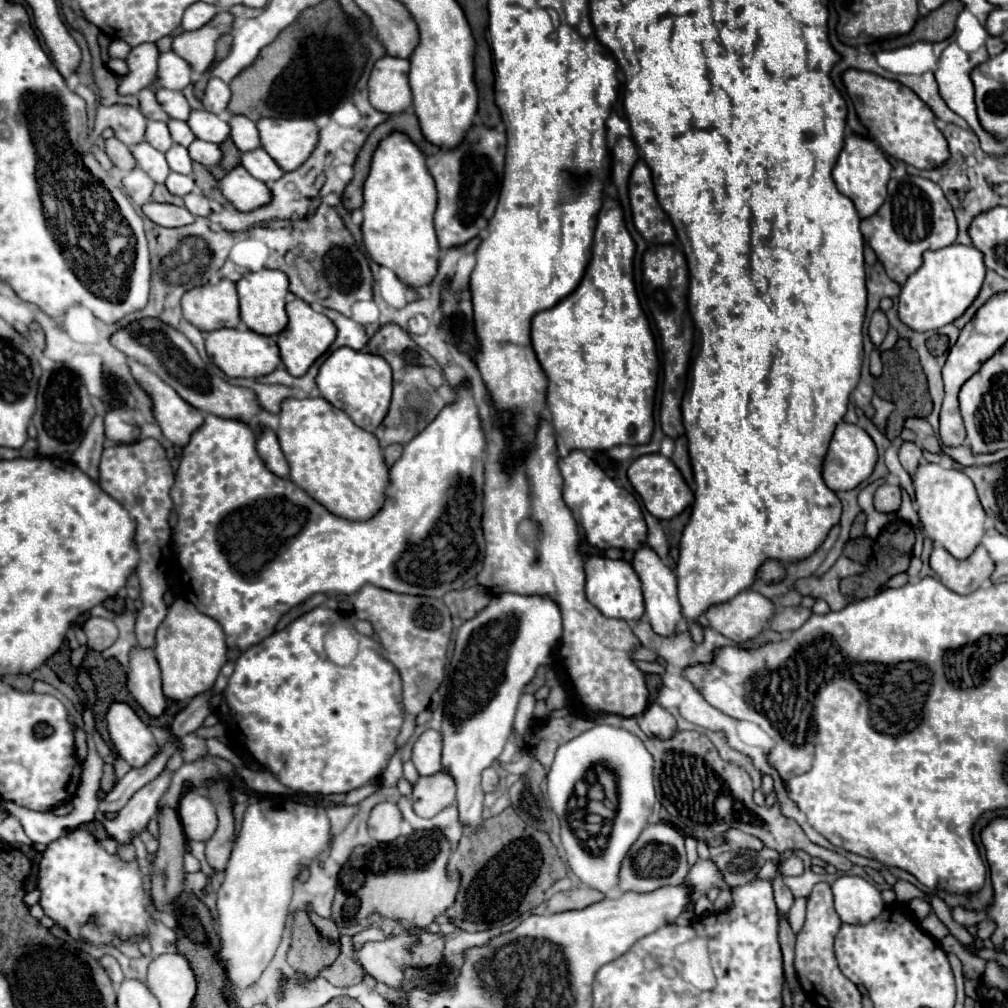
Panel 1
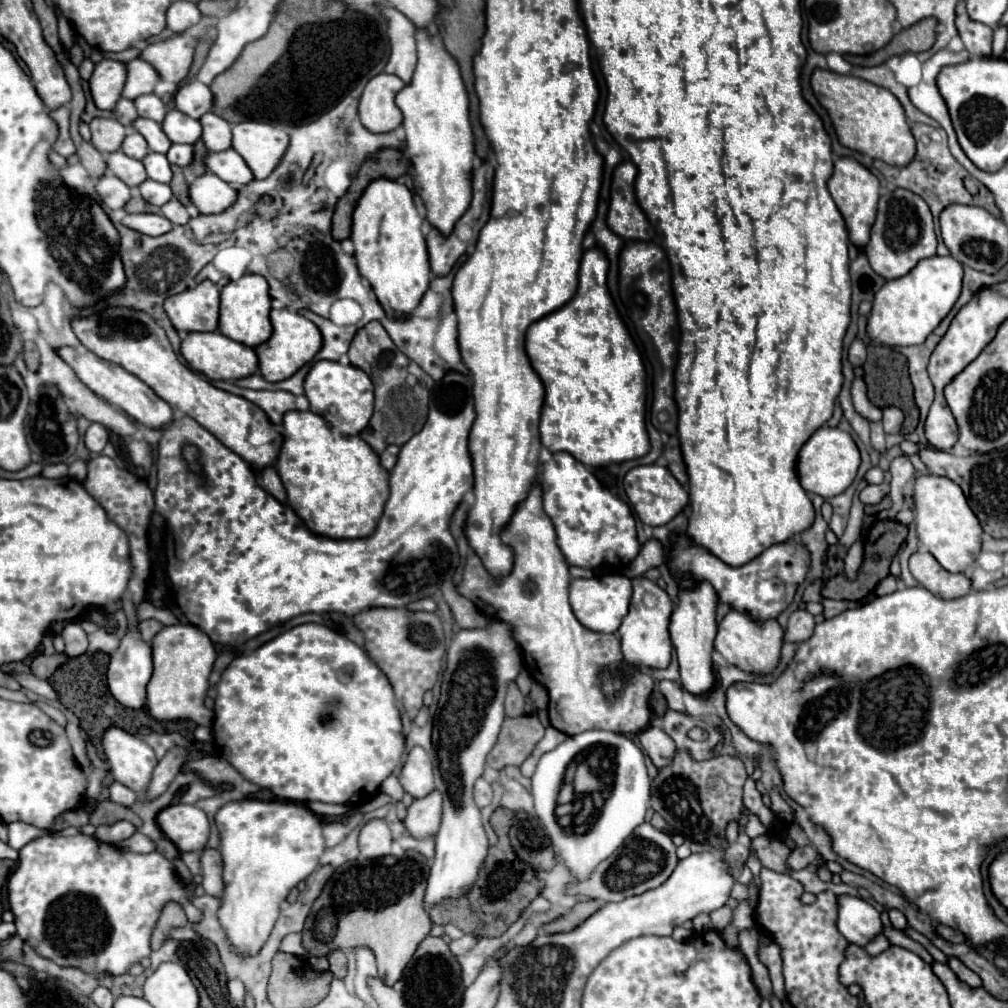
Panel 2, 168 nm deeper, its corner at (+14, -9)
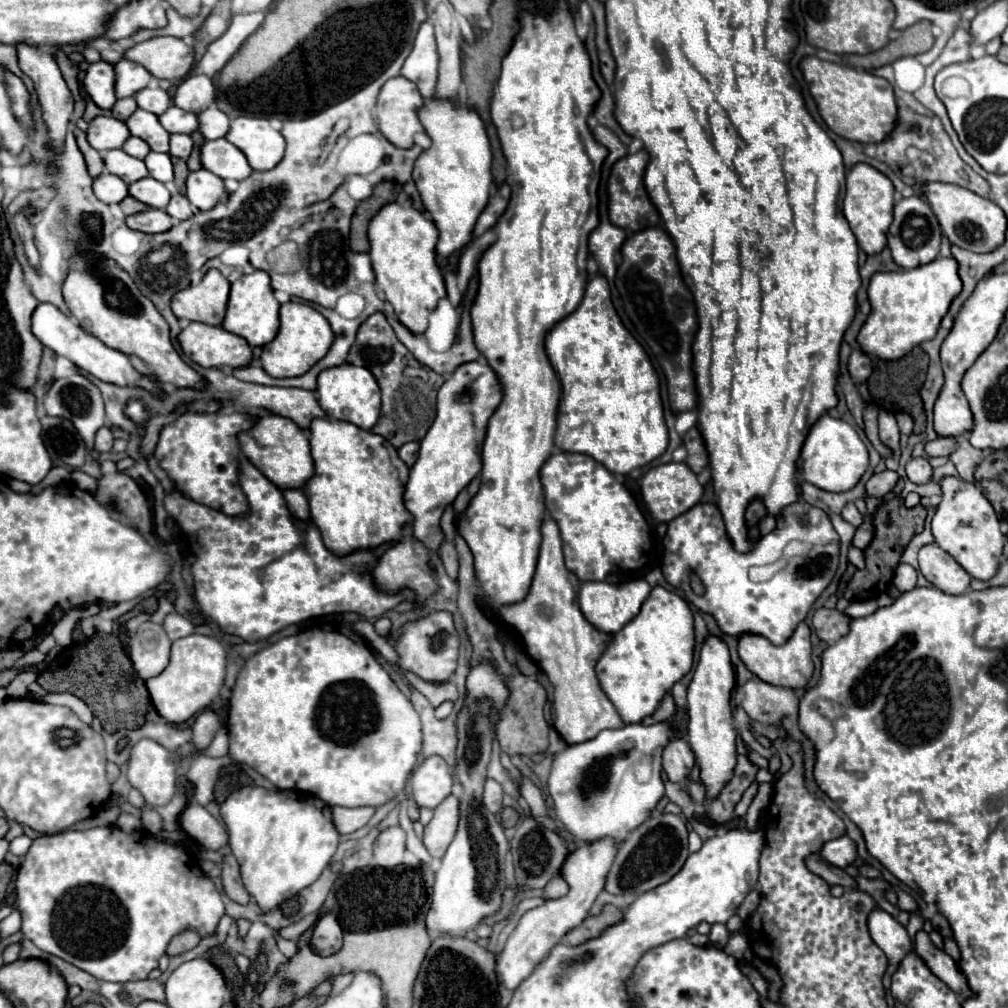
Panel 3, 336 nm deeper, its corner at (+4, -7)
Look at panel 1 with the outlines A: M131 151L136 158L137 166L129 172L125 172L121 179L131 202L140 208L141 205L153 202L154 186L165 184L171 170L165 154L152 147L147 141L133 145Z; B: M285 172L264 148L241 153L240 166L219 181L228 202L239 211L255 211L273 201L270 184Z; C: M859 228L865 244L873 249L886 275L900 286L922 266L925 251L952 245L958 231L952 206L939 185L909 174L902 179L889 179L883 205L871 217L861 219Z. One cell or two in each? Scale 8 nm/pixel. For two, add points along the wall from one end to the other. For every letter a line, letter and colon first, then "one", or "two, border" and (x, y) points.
A: two, border (137, 166), (147, 174), (157, 183)
B: two, border (240, 166), (243, 166), (255, 178), (269, 185)
C: one

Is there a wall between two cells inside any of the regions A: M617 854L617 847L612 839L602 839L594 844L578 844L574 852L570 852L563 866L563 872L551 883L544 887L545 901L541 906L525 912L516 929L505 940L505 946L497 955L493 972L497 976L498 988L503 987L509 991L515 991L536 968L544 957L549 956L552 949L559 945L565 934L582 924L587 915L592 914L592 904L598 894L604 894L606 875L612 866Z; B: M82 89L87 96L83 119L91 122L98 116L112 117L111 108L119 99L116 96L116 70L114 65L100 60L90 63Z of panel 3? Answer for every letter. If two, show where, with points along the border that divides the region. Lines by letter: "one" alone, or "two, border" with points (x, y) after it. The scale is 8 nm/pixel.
A: two, border (561, 874), (569, 890), (557, 898), (545, 899)
B: two, border (87, 98), (90, 98), (100, 107), (110, 109)

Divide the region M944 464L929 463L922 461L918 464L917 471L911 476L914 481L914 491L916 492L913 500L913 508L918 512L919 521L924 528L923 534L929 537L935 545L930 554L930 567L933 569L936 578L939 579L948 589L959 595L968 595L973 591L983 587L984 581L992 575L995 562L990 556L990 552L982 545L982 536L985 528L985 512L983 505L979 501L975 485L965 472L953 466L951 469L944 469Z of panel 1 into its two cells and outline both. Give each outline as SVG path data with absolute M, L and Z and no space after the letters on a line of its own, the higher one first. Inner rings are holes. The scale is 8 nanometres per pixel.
M922 461L918 464L917 471L914 476L911 476L914 481L914 491L916 492L913 500L913 508L918 512L919 521L924 528L923 534L929 537L934 545L942 546L950 555L956 559L966 559L976 549L977 545L981 543L985 528L985 512L983 505L979 501L975 485L965 472L953 466L951 469L944 469L944 464L929 463Z
M982 543L966 559L956 559L944 547L935 545L929 559L936 578L959 595L977 591L995 571L995 562Z

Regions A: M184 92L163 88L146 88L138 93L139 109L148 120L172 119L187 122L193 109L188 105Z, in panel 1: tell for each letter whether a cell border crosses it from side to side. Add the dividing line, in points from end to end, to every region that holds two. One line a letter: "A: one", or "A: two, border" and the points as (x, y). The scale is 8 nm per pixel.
A: two, border (156, 89), (154, 94), (157, 102), (171, 117)

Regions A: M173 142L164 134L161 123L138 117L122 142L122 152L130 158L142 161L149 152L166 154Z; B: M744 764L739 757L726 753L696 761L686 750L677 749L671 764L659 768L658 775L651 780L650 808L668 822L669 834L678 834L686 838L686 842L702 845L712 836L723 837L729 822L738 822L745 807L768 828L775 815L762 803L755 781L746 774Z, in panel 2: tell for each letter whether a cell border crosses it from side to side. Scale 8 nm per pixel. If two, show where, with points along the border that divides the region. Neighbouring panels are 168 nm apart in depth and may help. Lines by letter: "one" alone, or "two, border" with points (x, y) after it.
A: two, border (130, 130), (137, 131), (142, 136), (149, 151)
B: two, border (749, 777), (742, 787), (742, 803), (744, 807)

